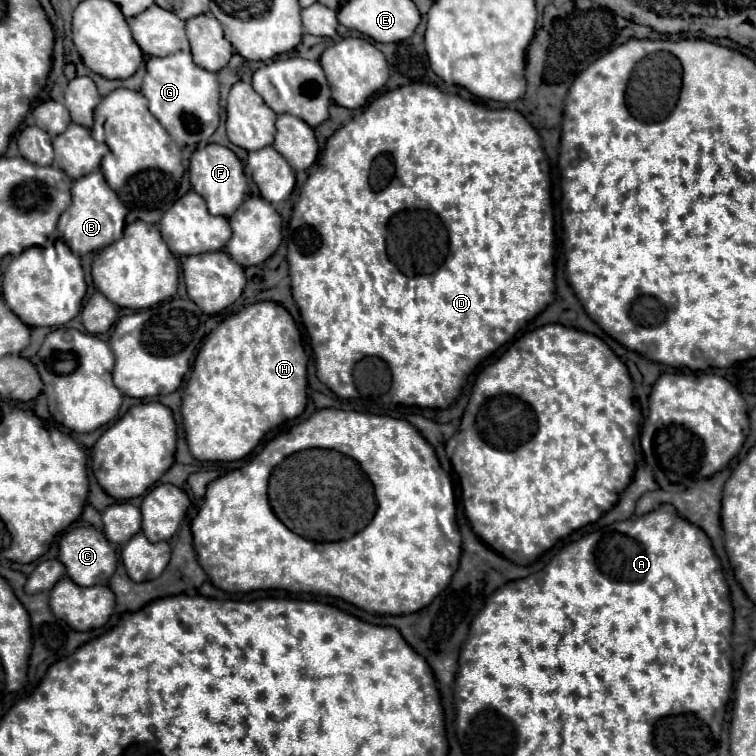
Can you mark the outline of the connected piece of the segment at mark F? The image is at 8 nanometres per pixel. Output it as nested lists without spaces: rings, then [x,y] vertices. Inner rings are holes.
[[[208,143],[206,147],[196,149],[190,157],[190,167],[188,169],[190,169],[192,189],[206,199],[208,211],[212,215],[230,217],[240,207],[240,201],[244,201],[246,191],[248,191],[248,181],[246,181],[246,175],[244,175],[244,167],[242,167],[242,161],[228,147]]]

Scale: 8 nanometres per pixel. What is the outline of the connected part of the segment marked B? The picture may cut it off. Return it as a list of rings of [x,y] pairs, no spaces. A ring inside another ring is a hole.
[[[94,171],[94,173],[88,173],[88,175],[74,181],[72,203],[60,215],[58,231],[64,239],[64,243],[76,255],[86,255],[86,253],[102,249],[102,247],[106,247],[122,237],[126,225],[126,213],[128,213],[126,207],[116,197],[116,193],[112,193],[102,171]]]

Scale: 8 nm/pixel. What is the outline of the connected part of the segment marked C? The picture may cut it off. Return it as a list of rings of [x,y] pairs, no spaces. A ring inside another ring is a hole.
[[[74,527],[60,539],[60,555],[58,559],[64,563],[68,575],[80,587],[106,585],[116,569],[116,551],[110,547],[108,539],[102,531],[94,527]]]

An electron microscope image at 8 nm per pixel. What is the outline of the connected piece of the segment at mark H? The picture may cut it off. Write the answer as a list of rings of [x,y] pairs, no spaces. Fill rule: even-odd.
[[[260,301],[224,319],[204,341],[196,355],[192,375],[182,397],[182,419],[190,453],[198,461],[238,461],[246,457],[262,437],[284,421],[296,419],[306,407],[308,355],[290,311],[274,301]]]

